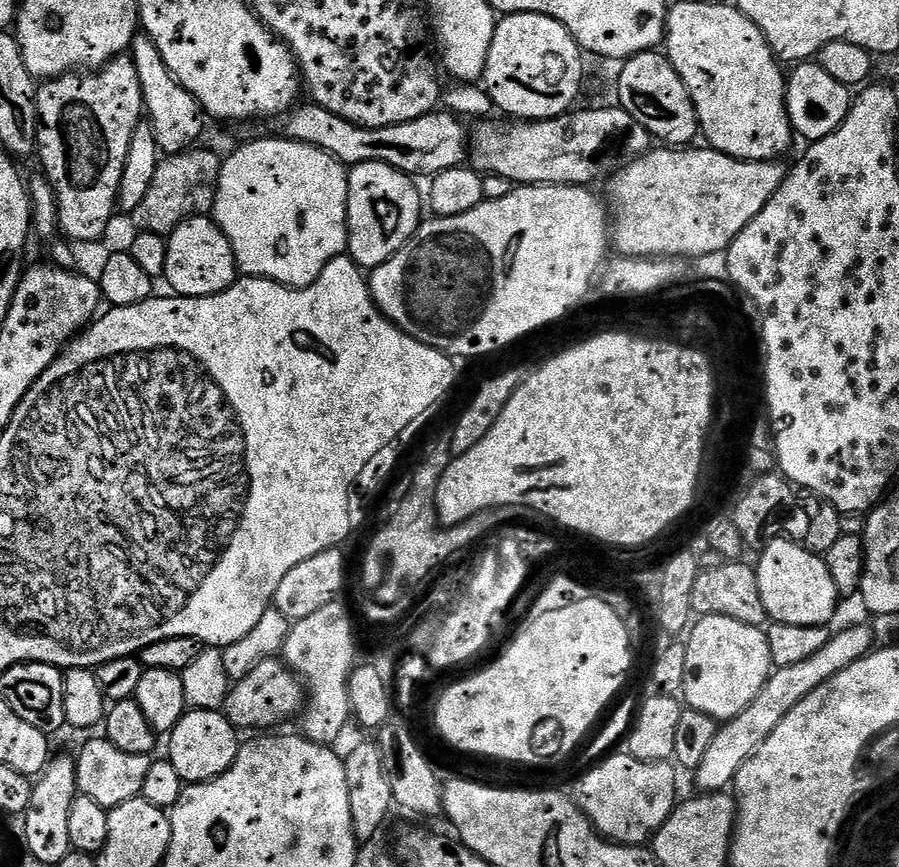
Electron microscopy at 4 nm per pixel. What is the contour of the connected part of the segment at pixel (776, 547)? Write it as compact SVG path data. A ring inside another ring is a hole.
M777 538L769 540L759 553L760 561L755 561L754 567L758 574L758 591L762 593L762 606L766 606L769 621L790 626L827 625L828 619L836 612L836 587L834 578L830 578L830 570L826 570L824 558L816 556L803 543Z

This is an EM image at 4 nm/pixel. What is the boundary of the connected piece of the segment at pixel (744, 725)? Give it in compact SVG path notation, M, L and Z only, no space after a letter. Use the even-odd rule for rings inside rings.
M852 624L841 632L833 631L826 646L822 646L822 650L818 650L811 658L806 658L806 662L797 662L795 666L773 667L766 686L758 690L758 698L754 698L754 702L750 702L750 706L746 706L742 714L723 721L717 727L714 742L710 742L710 750L706 750L706 758L702 758L702 766L694 770L696 784L700 787L697 789L704 794L731 789L738 770L742 770L742 766L755 754L758 746L762 746L762 742L766 742L766 738L774 734L774 729L782 722L782 718L786 718L786 714L790 714L790 710L794 710L794 706L798 706L798 702L802 702L806 694L818 690L822 682L830 682L830 678L842 674L846 666L854 666L854 662L866 658L873 651L877 643L875 640L876 636L870 625Z

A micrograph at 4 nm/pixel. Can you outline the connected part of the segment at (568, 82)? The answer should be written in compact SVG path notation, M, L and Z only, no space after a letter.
M513 12L505 15L503 19L499 21L494 30L494 42L490 42L490 50L488 51L488 57L486 58L486 70L482 77L482 87L487 92L488 97L492 100L493 105L497 109L500 108L505 112L505 117L515 118L520 122L531 122L533 120L553 120L555 116L565 115L573 107L572 104L576 100L576 95L580 92L580 83L584 80L584 60L582 55L582 49L579 44L576 43L574 37L566 30L566 26L559 24L554 18L549 16L543 16L537 12Z

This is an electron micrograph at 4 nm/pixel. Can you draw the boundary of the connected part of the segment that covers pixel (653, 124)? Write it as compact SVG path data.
M663 51L643 52L625 60L618 90L619 107L625 108L635 120L642 122L653 141L664 146L688 146L695 141L692 139L700 132L696 107L682 78L672 69L672 64Z

